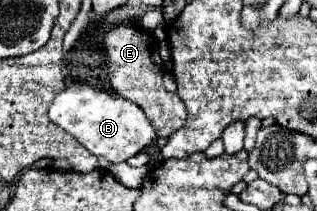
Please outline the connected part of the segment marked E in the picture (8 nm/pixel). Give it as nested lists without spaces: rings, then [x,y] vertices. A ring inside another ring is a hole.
[[[118,25],[106,33],[104,49],[108,53],[108,83],[112,91],[136,103],[152,121],[158,137],[170,137],[176,133],[186,121],[186,107],[178,93],[164,89],[164,67],[158,55],[156,37],[142,27]]]

